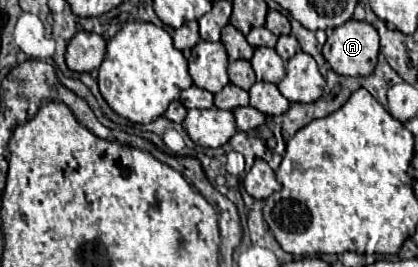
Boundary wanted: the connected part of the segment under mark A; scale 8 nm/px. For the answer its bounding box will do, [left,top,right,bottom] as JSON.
[323,19,379,77]

